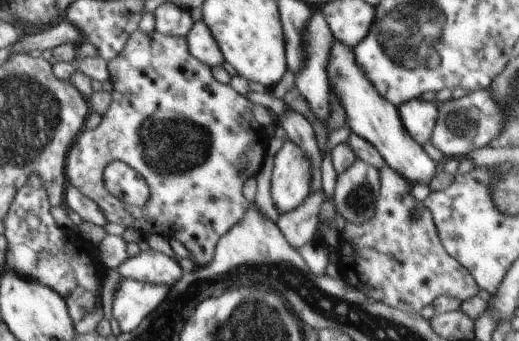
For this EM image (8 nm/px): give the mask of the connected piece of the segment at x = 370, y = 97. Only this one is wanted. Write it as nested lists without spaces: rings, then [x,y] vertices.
[[[334,38],[326,72],[333,94],[339,98],[339,103],[345,110],[351,132],[372,144],[383,156],[385,164],[399,172],[410,184],[429,184],[435,175],[436,162],[430,159],[423,146],[408,134],[402,124],[399,110],[376,90],[355,58],[352,47]]]

